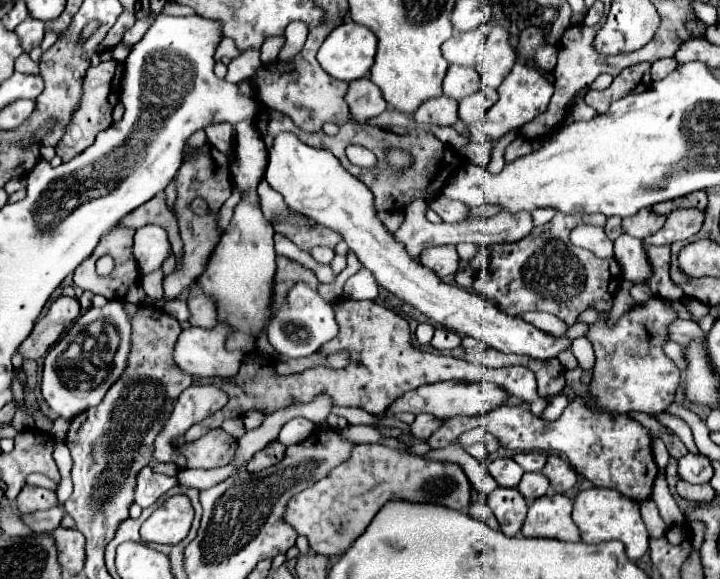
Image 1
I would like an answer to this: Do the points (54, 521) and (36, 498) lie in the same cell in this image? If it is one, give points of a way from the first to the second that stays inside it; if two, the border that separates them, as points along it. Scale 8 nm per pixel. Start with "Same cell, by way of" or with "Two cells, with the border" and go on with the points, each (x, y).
Two cells, with the border (24, 518), (26, 516), (32, 515), (33, 513), (36, 513), (37, 511), (52, 509), (53, 507), (56, 507), (58, 504)

